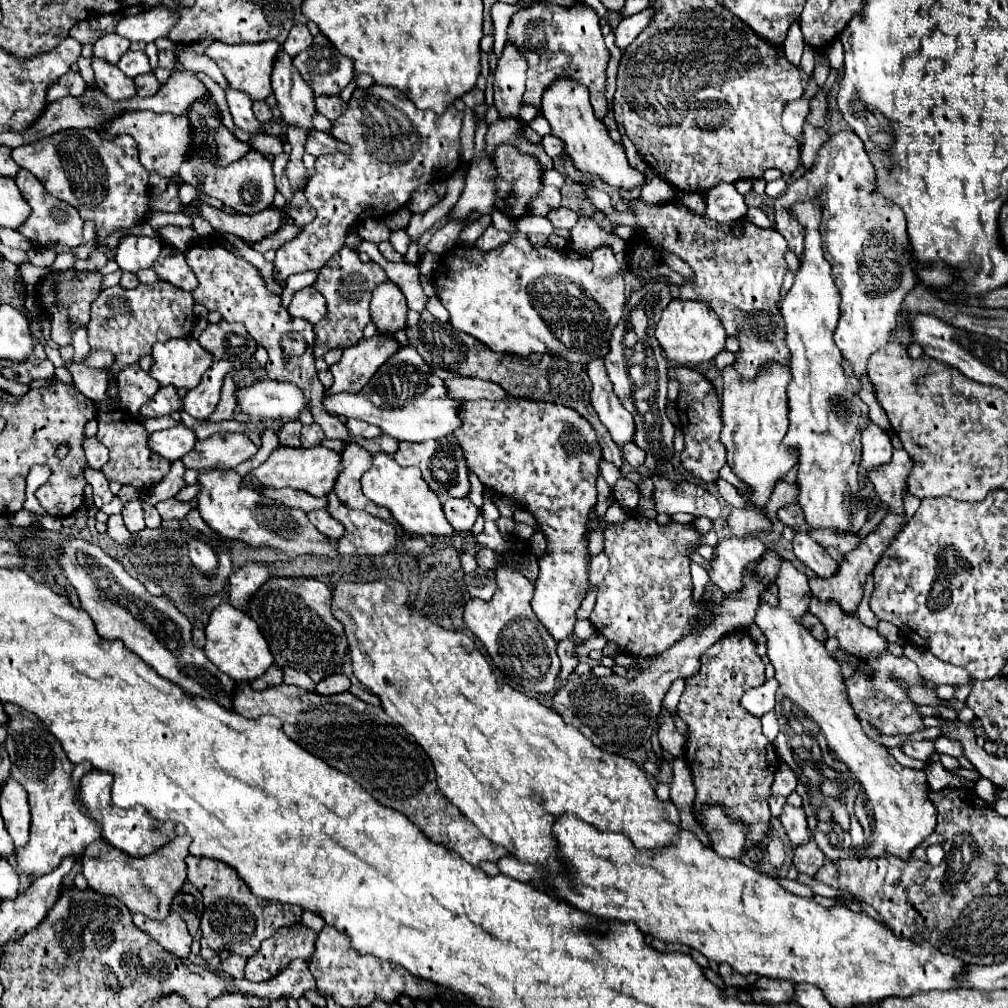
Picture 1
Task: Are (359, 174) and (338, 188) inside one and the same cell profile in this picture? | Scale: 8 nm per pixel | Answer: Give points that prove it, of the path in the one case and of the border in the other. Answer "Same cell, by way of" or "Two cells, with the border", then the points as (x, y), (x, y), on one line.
Same cell, by way of (351, 190)

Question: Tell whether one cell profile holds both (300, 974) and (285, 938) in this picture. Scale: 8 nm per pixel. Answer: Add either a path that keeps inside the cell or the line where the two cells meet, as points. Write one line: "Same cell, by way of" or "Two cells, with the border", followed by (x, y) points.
Two cells, with the border (245, 976), (247, 980), (254, 983), (269, 981), (272, 977), (278, 976), (278, 973), (281, 973), (282, 969), (285, 969), (294, 959), (307, 960)

